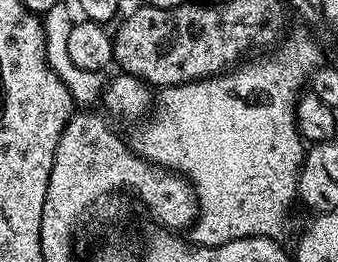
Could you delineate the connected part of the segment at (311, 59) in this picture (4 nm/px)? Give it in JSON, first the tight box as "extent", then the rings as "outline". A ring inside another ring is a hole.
{"extent":[129,41,320,246],"outline":[[[284,41],[282,45],[274,51],[279,58],[279,102],[247,102],[247,69],[240,65],[230,72],[224,72],[213,78],[201,78],[198,82],[186,82],[180,86],[164,86],[158,91],[157,105],[153,113],[146,119],[144,126],[139,126],[135,130],[135,135],[130,135],[129,145],[136,154],[139,154],[146,162],[153,162],[157,166],[164,166],[166,170],[174,170],[176,174],[182,174],[195,189],[195,204],[197,207],[197,217],[190,227],[189,238],[197,246],[220,246],[226,242],[232,242],[238,238],[266,238],[274,235],[274,230],[279,230],[283,226],[283,217],[287,214],[287,209],[291,206],[291,201],[296,201],[299,189],[299,168],[303,164],[305,153],[305,143],[299,137],[295,127],[295,99],[299,97],[308,81],[309,75],[320,61],[320,51],[318,49],[308,54],[303,51],[303,46],[291,46]]]}

